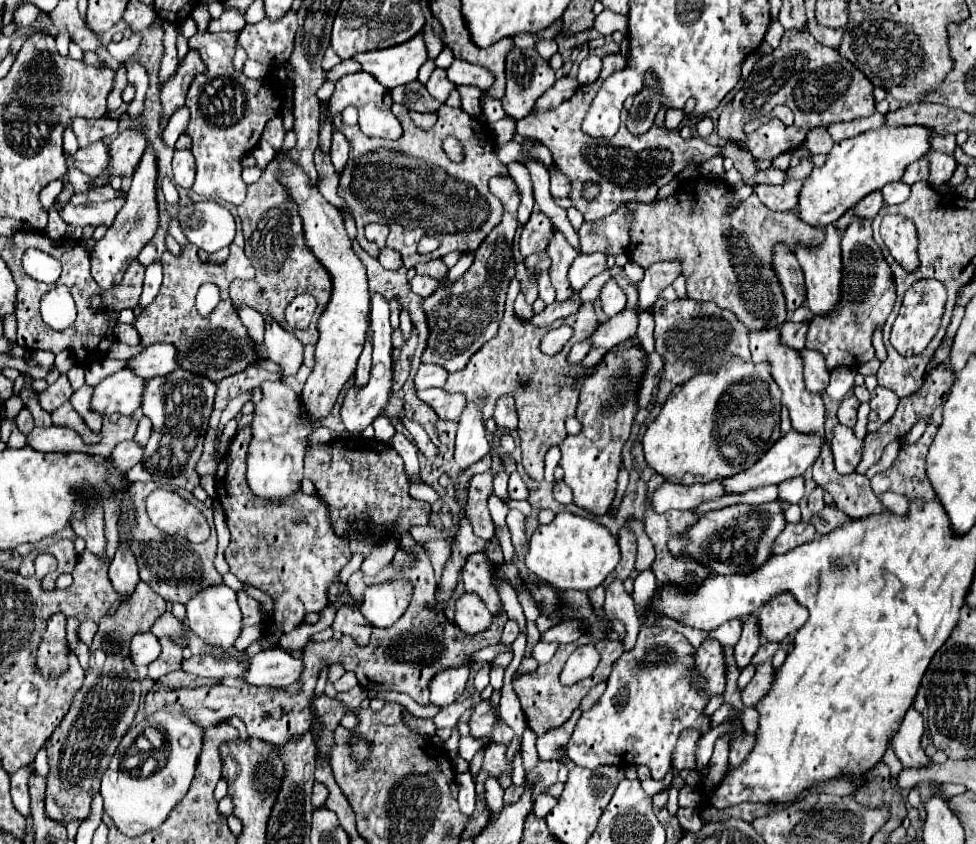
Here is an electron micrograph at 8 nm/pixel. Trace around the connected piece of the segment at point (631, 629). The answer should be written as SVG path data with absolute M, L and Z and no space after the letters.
M614 578L612 584L606 588L606 604L604 612L612 614L612 618L624 620L626 626L626 638L624 638L624 650L632 650L636 644L636 636L640 630L640 620L636 616L634 600L630 594L626 594L620 578Z

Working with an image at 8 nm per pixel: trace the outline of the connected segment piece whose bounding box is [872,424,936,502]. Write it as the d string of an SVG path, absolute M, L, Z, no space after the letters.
M930 424L916 444L902 444L894 464L872 478L872 490L876 496L882 492L896 492L908 500L930 502L936 498L928 478L926 478L926 454L936 436L936 426Z

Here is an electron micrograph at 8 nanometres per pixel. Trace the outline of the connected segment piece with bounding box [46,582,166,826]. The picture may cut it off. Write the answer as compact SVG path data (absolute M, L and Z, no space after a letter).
M140 582L136 586L136 594L116 608L116 612L110 616L106 614L98 622L98 632L94 636L94 642L90 644L90 666L84 670L84 684L80 686L80 692L76 692L74 702L58 728L52 732L50 740L46 742L48 752L48 764L50 764L50 776L46 778L46 816L50 820L62 822L64 826L72 820L86 820L90 816L90 800L92 794L100 788L100 778L104 770L108 768L108 758L112 758L114 750L118 748L122 736L132 726L138 704L140 704L140 682L138 672L130 660L130 642L140 632L150 632L152 624L166 612L166 600L160 598L148 584Z

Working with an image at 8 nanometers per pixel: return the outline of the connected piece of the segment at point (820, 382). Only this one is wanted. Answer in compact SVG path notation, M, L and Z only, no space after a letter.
M800 350L800 358L802 358L802 366L804 366L804 384L810 392L822 394L828 386L830 380L830 372L824 364L824 356L820 352L814 350Z

